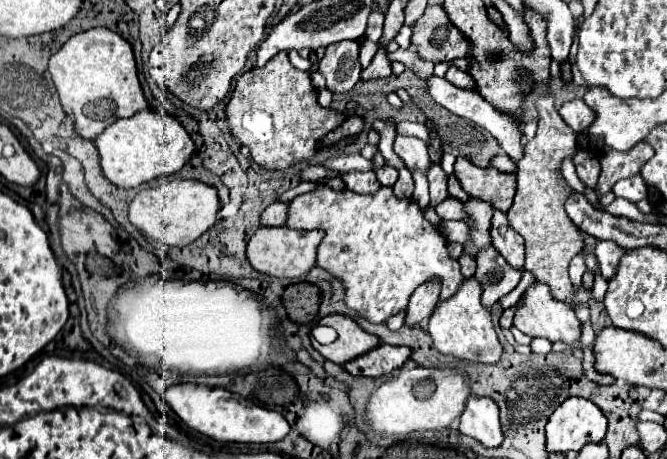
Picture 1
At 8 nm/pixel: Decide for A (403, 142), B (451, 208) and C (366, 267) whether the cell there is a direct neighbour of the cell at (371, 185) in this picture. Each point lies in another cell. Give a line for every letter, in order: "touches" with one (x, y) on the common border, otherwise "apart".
A: apart
B: apart
C: touches (362, 193)

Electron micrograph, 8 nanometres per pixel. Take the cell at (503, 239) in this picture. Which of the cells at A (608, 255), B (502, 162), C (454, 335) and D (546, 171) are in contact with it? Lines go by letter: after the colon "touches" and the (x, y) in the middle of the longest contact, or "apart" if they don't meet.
A: apart
B: apart
C: apart
D: touches (521, 239)

